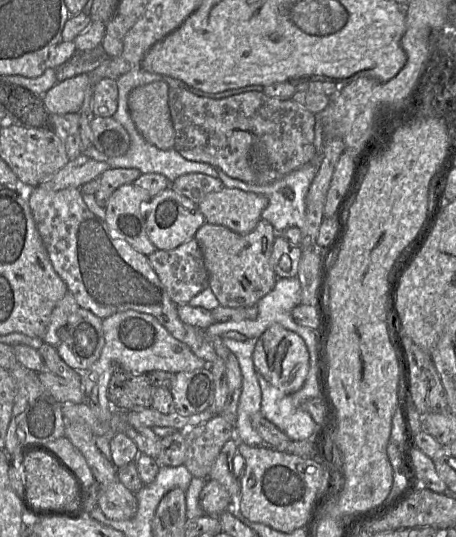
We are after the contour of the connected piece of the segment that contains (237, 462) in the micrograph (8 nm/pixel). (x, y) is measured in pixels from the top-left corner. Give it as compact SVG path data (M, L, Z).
M228 440L216 458L207 479L213 479L222 484L231 496L229 507L236 509L240 502L240 488L244 459L238 453L238 441Z

